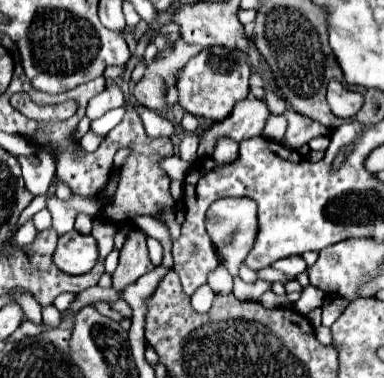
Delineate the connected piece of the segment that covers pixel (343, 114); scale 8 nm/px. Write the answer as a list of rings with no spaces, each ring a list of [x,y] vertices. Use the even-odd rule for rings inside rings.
[[[330,80],[328,84],[328,106],[338,118],[352,118],[364,104],[364,96],[356,90],[346,88],[338,80]]]

